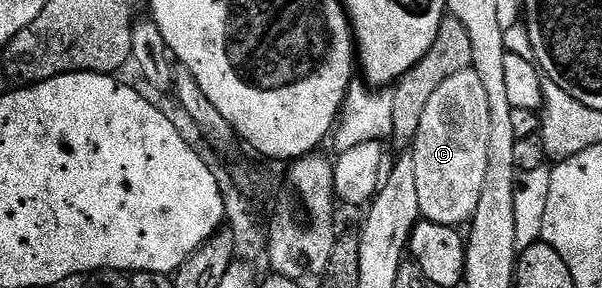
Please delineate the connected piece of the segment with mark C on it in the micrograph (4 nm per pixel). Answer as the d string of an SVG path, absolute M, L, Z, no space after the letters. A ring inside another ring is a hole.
M471 68L450 76L426 104L410 152L416 165L416 192L425 221L456 228L473 218L488 170L491 138L491 108L479 74Z

